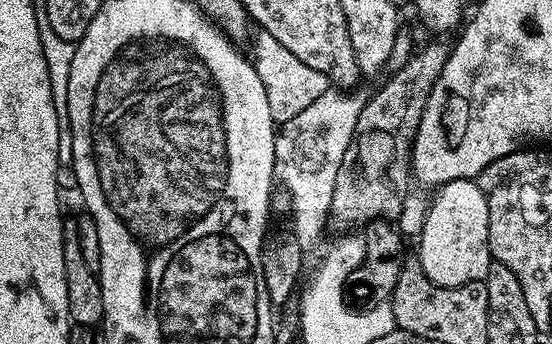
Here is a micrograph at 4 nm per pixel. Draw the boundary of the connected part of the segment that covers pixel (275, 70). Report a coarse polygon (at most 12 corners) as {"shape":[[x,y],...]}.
{"shape":[[254,29],[253,63],[282,126],[331,87],[325,74]]}

